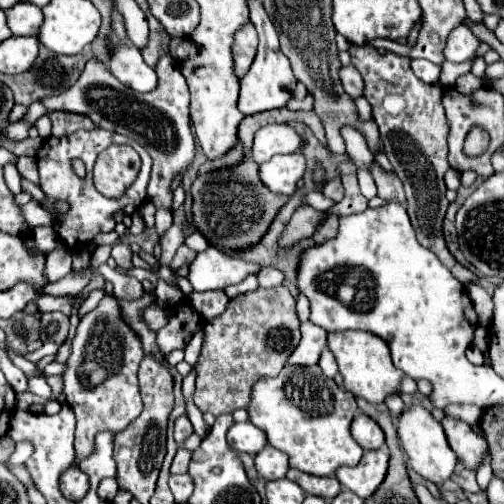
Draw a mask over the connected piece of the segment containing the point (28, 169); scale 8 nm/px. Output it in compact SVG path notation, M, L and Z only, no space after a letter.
M18 157L17 169L23 177L40 187L36 159L34 157Z

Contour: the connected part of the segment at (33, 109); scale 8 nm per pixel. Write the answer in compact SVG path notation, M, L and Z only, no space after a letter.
M36 101L36 103L32 103L30 107L28 107L28 111L26 111L26 115L22 117L22 121L28 121L28 123L34 123L40 115L44 115L46 113L46 109L44 109L44 105L40 103L40 101Z

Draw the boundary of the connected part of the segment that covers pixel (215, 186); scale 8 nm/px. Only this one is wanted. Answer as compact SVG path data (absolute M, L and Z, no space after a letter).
M240 163L208 175L198 175L192 185L194 221L198 231L214 245L224 249L244 249L256 243L272 223L278 209L288 201L286 195L270 193L258 179L256 163Z

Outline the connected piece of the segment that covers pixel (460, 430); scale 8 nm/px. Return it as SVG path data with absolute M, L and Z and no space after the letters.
M444 417L442 419L442 427L446 431L448 443L452 447L452 451L456 453L458 461L464 463L464 467L468 471L478 471L484 457L490 453L488 443L474 433L474 429L470 425L466 425L464 421L456 421L452 417Z

